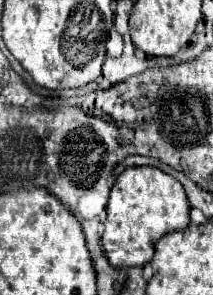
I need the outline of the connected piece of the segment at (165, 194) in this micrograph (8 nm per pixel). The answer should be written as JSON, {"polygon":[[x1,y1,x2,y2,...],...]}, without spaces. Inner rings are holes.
{"polygon":[[156,167,124,169,108,199,102,243,112,267,142,267,154,255,154,243,168,231,186,229,190,223,190,205,178,179]]}

